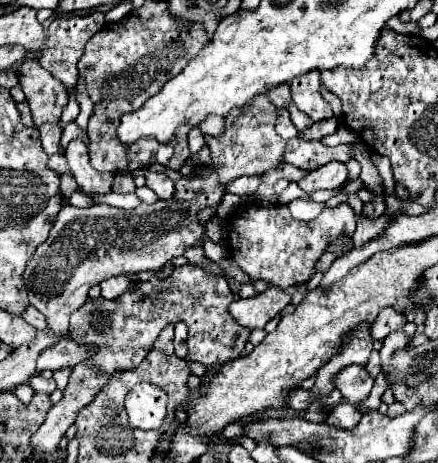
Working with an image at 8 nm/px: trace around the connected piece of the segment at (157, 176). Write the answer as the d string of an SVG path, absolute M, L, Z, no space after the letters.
M148 171L146 187L150 187L158 195L158 199L170 199L174 195L174 183L164 171Z

